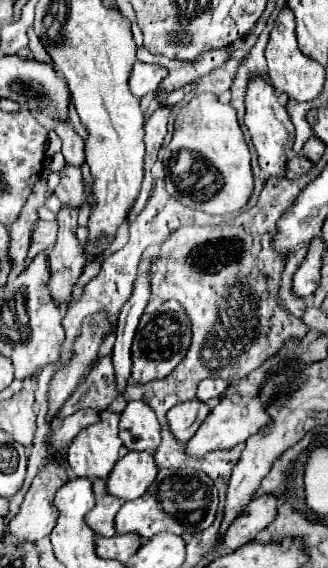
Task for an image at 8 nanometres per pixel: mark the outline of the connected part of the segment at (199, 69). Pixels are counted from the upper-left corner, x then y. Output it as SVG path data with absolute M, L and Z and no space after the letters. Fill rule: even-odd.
M142 47L137 48L137 60L147 64L159 64L167 68L169 74L165 76L165 80L159 84L157 92L153 94L153 96L159 96L161 92L173 92L209 74L213 68L217 68L217 64L223 64L227 60L227 48L221 48L217 52L205 52L203 56L197 56L197 60L191 60L191 62L179 62L179 60L169 60L163 56L153 56Z

